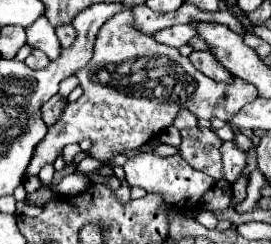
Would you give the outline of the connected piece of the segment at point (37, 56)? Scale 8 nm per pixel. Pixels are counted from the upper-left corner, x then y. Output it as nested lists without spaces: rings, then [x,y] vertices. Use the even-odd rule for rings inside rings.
[[[34,50],[26,60],[24,60],[30,68],[46,68],[50,64],[50,58],[42,52],[42,50]]]

